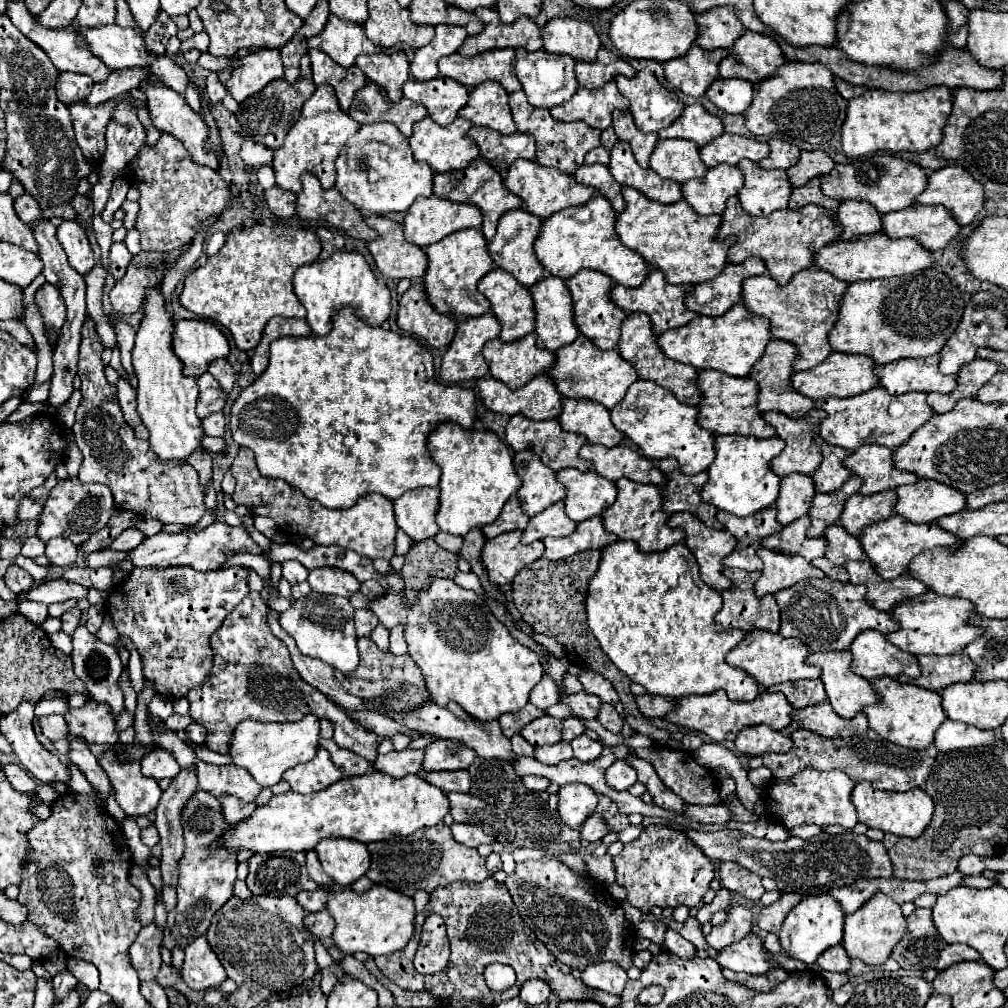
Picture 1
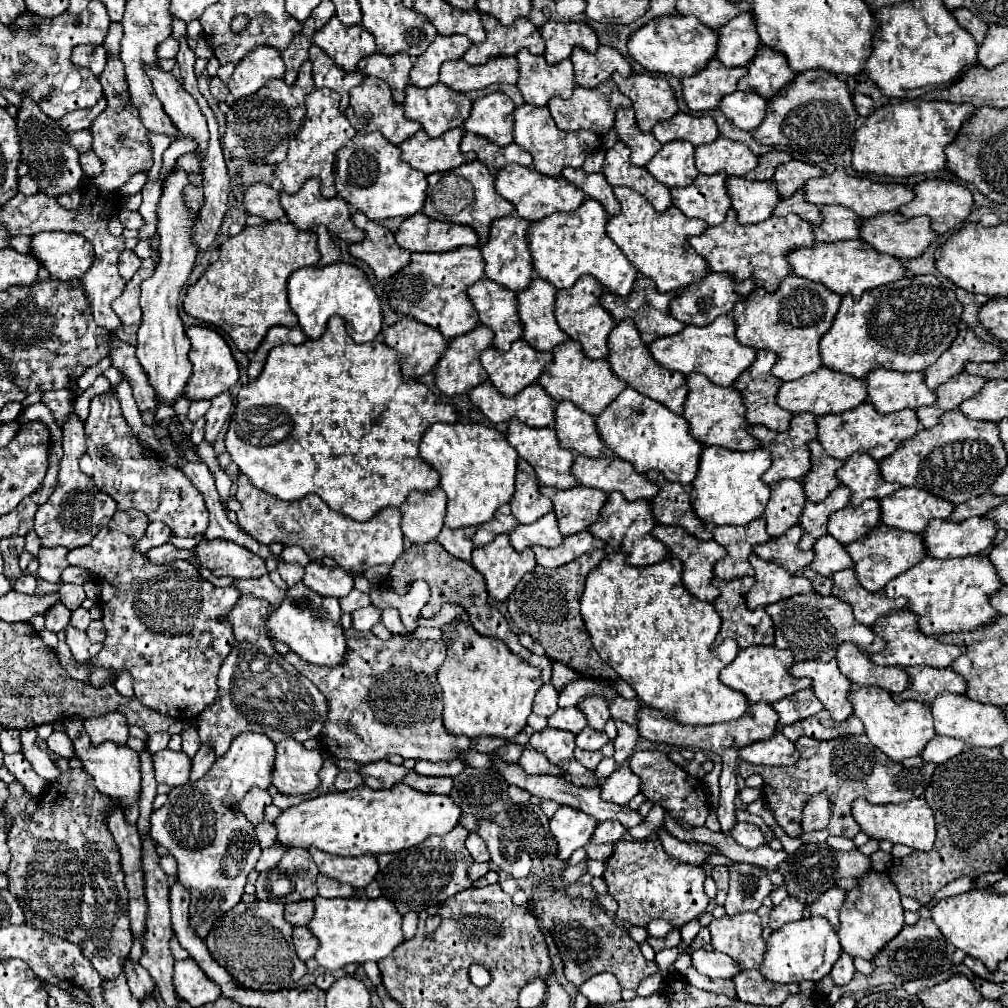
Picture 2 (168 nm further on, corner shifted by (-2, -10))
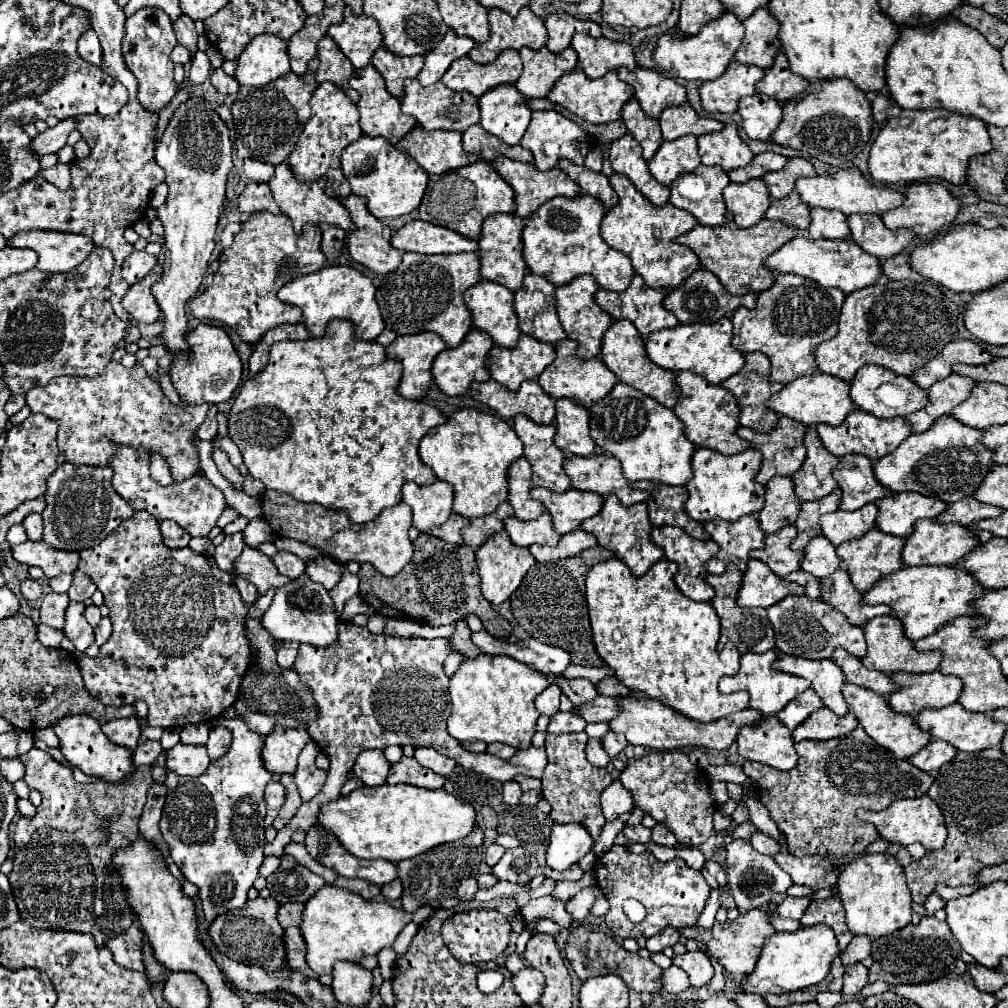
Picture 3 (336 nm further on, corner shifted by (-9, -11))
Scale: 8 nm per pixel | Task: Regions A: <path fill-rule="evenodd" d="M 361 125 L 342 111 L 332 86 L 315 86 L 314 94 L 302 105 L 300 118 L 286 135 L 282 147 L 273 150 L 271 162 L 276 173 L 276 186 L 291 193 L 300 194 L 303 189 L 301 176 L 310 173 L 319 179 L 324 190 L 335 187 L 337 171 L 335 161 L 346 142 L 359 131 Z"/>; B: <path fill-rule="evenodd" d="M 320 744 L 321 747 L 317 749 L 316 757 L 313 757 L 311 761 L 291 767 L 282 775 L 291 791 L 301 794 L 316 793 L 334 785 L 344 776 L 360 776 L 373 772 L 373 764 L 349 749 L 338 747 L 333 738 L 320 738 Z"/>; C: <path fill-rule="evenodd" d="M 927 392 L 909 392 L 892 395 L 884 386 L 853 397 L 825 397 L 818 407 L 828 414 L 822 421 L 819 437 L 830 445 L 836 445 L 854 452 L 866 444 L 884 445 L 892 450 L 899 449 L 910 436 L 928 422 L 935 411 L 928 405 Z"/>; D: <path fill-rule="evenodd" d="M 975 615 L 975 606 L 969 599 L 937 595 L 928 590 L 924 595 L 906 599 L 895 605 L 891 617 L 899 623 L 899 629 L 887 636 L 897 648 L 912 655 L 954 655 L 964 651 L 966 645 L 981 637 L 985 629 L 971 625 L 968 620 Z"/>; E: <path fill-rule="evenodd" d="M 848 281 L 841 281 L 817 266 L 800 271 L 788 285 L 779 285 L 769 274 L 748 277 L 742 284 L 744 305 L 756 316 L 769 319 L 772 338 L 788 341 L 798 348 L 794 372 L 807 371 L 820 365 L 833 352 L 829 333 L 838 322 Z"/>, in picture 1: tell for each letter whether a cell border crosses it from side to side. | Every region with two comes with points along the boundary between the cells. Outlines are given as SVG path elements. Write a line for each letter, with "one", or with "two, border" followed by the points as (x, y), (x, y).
A: one
B: two, border (321, 747), (327, 751), (331, 760), (343, 770), (345, 775)
C: one
D: one
E: one

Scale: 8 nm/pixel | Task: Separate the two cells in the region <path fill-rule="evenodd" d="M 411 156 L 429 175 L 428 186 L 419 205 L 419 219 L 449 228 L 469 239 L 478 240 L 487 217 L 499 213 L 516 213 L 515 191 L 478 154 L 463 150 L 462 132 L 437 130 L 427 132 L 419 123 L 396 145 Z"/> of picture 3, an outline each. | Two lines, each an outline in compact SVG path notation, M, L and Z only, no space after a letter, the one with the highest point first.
M419 123L398 142L396 148L411 156L428 175L457 170L480 159L478 154L463 150L462 132L427 132Z
M483 159L457 170L429 175L428 186L419 205L419 219L436 226L449 228L469 239L478 240L487 217L499 213L516 213L515 191Z

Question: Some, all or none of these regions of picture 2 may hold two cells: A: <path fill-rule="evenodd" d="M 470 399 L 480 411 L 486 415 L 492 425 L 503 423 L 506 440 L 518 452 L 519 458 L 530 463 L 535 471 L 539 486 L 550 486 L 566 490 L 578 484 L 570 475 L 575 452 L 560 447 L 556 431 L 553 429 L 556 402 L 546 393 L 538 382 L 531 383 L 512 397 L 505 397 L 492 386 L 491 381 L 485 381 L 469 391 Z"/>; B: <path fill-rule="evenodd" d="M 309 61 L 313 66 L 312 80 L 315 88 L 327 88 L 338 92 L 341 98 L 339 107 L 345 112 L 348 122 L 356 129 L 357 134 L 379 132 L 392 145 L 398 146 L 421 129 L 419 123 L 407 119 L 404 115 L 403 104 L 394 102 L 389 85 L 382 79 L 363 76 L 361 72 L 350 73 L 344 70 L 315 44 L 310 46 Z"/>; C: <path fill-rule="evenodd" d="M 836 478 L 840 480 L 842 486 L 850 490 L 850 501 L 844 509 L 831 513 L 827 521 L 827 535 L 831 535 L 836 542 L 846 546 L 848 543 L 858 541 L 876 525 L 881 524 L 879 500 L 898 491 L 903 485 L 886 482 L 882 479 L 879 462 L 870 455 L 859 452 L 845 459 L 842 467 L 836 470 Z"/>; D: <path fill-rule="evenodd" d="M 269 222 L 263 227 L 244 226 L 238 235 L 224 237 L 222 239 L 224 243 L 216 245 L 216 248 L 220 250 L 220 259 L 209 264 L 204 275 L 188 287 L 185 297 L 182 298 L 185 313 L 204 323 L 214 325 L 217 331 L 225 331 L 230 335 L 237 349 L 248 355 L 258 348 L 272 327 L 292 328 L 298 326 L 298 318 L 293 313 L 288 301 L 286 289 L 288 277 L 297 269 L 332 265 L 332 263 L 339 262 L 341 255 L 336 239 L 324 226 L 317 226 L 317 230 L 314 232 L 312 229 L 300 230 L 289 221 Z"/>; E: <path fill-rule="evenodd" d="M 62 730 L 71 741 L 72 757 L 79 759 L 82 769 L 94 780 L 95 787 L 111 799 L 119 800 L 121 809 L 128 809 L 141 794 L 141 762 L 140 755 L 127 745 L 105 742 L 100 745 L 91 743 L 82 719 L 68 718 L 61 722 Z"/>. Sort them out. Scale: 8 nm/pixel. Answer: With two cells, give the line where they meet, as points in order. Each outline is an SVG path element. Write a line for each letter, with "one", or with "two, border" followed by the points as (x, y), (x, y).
A: two, border (505, 425), (514, 417), (533, 427), (552, 426)
B: two, border (363, 76), (362, 80), (350, 91), (345, 111)
C: two, border (878, 500), (870, 497), (857, 506), (849, 505)
D: two, border (315, 232), (316, 247), (319, 253), (318, 265)
E: one

